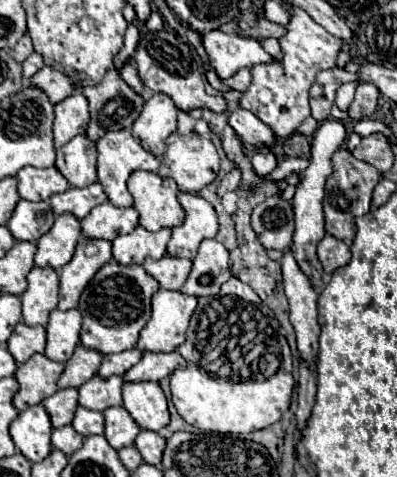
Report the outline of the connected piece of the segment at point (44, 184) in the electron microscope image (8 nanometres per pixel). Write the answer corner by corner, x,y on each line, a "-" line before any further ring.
24,167
22,171
18,171
16,179
18,193
26,201
48,201
54,193
62,193
70,187
66,177
56,167

